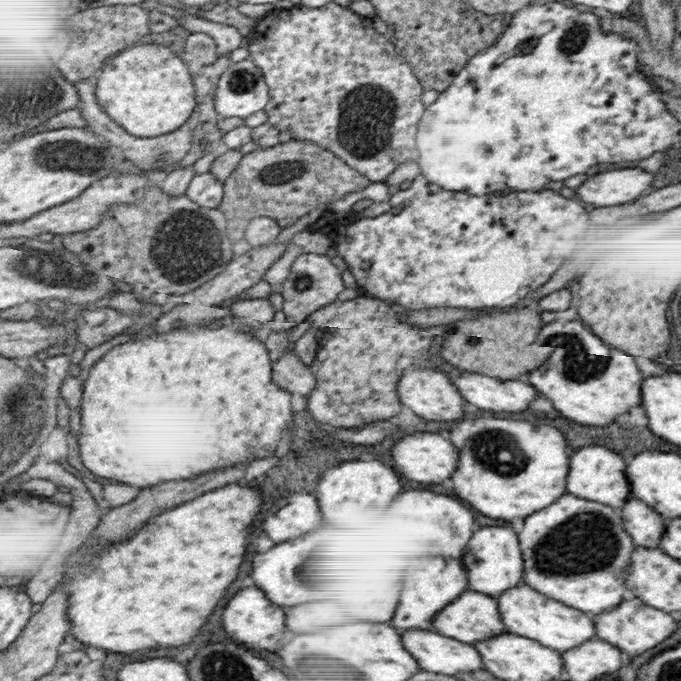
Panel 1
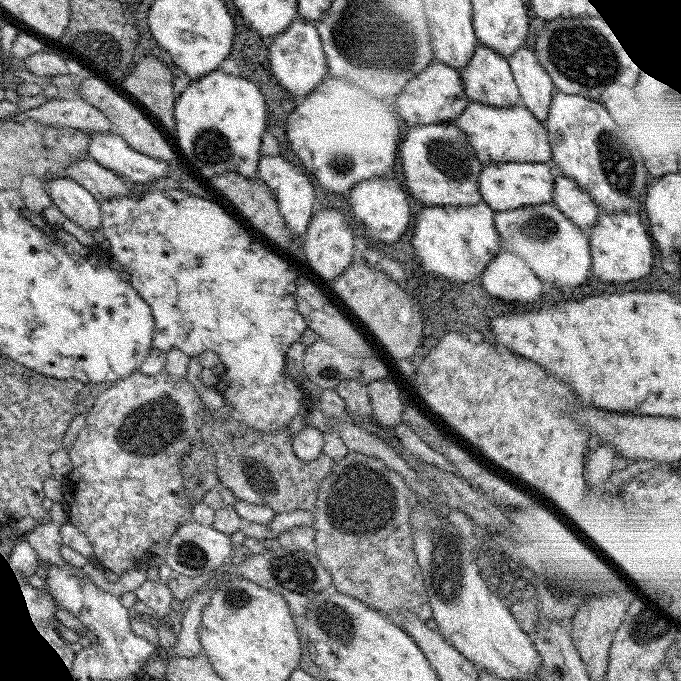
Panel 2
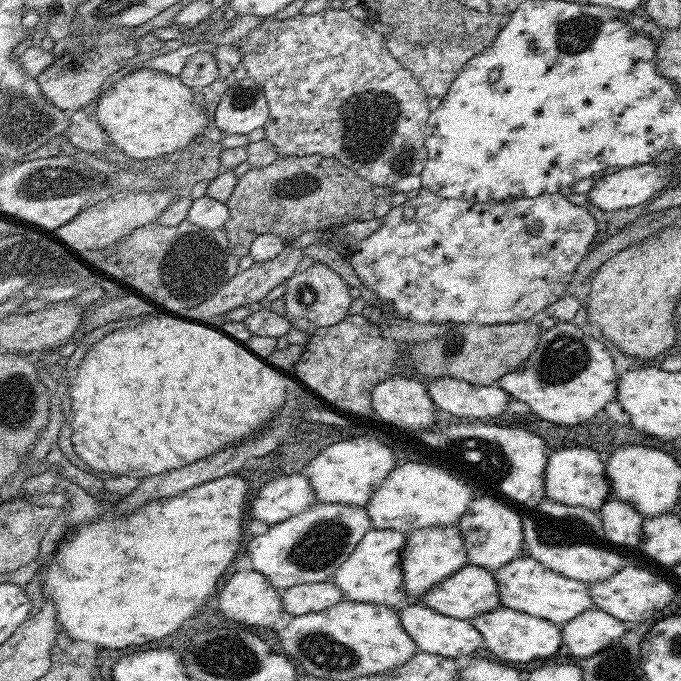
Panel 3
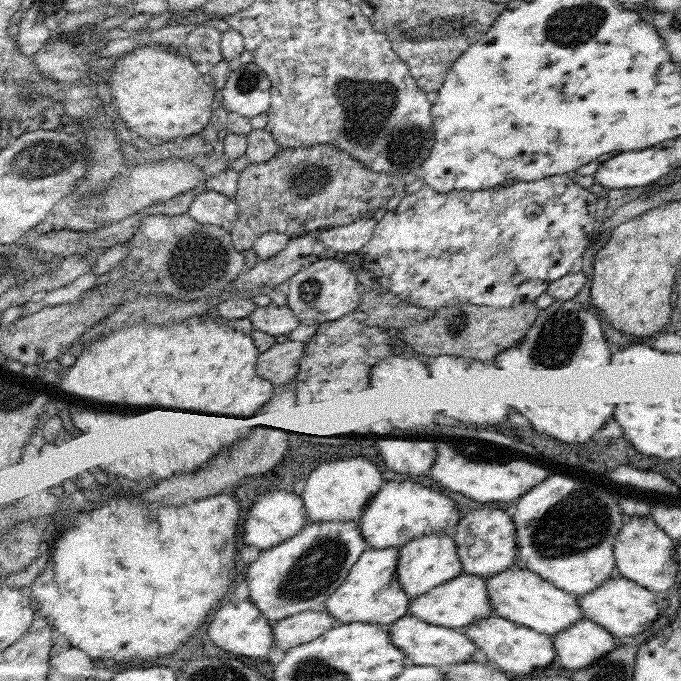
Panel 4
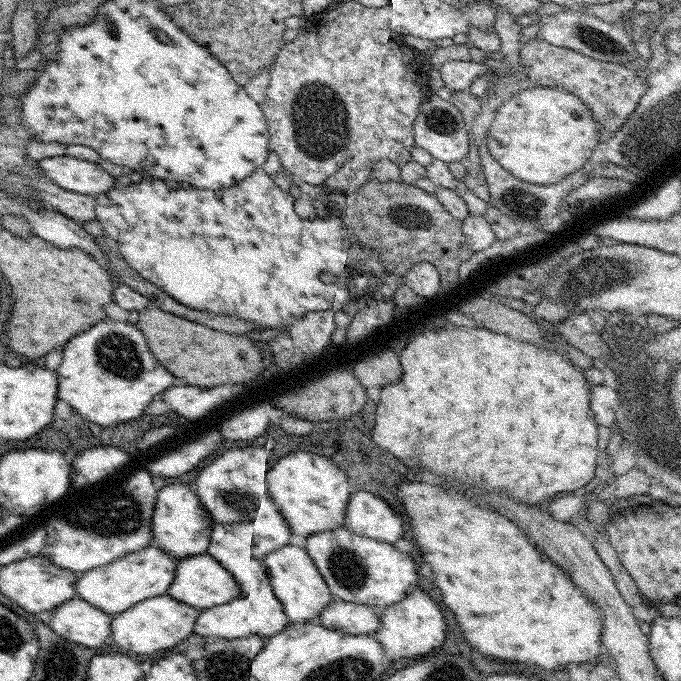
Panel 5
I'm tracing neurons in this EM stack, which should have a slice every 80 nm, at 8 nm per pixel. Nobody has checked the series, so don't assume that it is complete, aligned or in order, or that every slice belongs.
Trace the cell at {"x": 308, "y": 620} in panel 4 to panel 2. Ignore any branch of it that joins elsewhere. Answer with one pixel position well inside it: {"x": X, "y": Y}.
{"x": 570, "y": 197}

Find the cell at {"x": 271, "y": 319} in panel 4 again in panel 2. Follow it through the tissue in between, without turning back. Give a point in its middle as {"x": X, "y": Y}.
{"x": 386, "y": 405}

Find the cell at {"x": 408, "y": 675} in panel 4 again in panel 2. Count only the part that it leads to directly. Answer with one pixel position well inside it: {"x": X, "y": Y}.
{"x": 590, "y": 55}

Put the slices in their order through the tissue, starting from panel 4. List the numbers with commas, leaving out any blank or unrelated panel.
4, 3, 1, 5, 2

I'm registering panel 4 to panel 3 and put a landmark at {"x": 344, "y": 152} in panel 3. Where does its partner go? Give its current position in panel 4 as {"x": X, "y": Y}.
{"x": 345, "y": 143}

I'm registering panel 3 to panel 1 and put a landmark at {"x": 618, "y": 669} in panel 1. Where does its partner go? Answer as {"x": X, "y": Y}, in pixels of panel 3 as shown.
{"x": 623, "y": 644}

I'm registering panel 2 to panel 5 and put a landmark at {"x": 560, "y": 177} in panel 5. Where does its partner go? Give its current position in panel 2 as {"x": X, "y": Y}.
{"x": 292, "y": 623}

